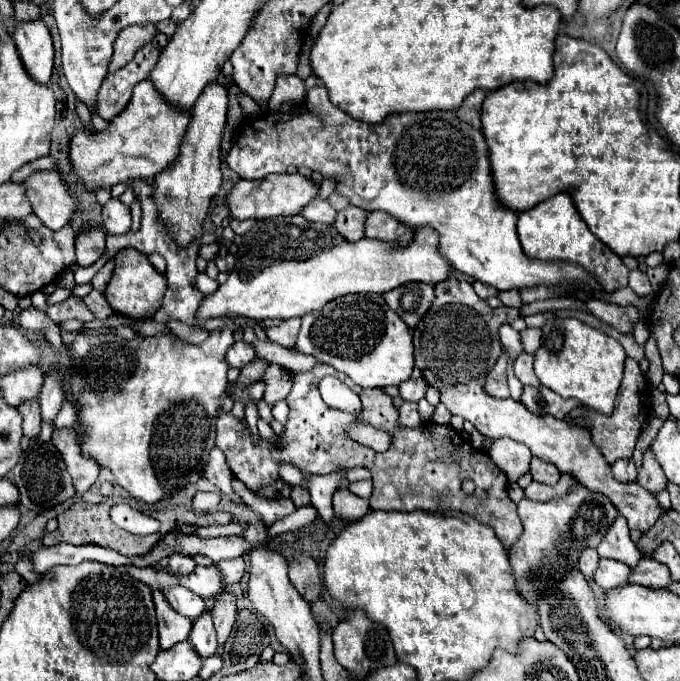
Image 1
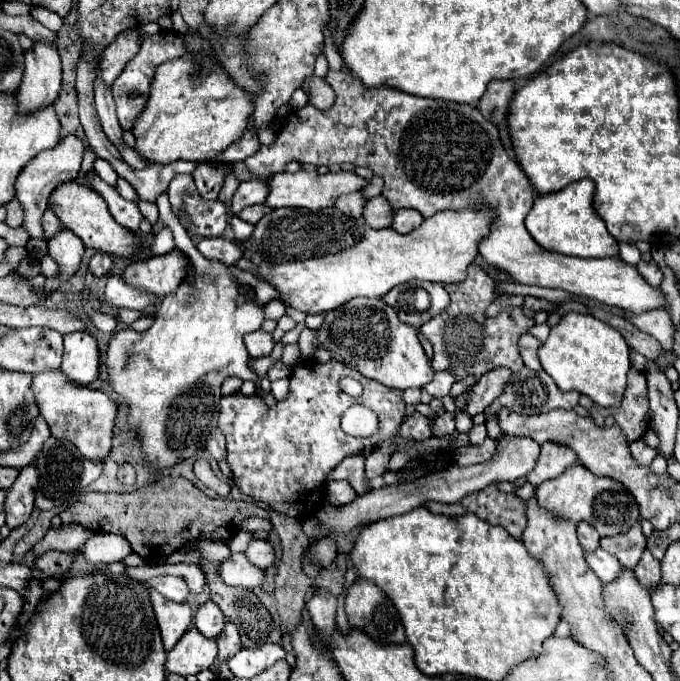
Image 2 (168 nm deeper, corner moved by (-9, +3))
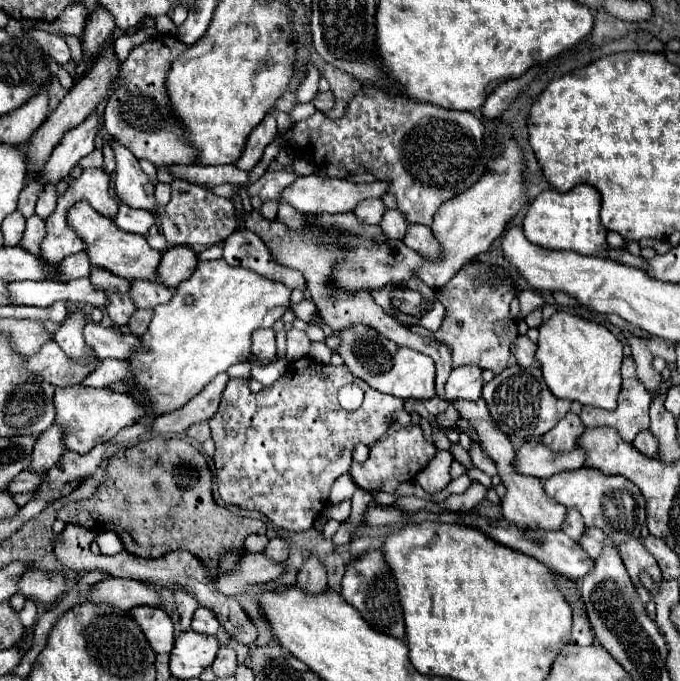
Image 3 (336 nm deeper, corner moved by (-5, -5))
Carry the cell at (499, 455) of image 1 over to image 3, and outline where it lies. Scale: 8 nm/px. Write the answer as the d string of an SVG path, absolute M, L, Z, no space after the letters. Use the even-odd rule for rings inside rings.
M526 441L516 453L516 469L524 475L538 479L548 479L562 471L580 469L586 463L586 453L582 447L572 449L570 453L554 453L540 441Z

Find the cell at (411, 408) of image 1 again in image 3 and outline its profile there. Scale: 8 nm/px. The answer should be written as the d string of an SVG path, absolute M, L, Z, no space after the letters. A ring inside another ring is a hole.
M410 425L410 427L402 427L390 435L386 435L384 439L376 441L370 449L370 457L366 463L354 463L350 469L350 475L354 479L354 483L364 489L364 491L396 491L396 487L400 483L412 481L426 465L428 461L436 455L436 447L434 443L424 439L424 433L420 429L420 425Z

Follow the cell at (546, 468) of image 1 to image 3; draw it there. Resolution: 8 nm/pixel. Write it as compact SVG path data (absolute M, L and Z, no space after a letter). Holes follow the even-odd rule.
M566 413L558 425L554 425L554 429L550 429L550 433L546 433L542 437L542 443L546 447L550 447L552 451L570 451L576 447L580 435L584 433L584 423L580 421L578 415L574 413Z

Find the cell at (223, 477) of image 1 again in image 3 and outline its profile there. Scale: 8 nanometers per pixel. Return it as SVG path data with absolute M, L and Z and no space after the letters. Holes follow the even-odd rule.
M194 423L194 425L188 427L186 435L200 441L200 443L204 443L210 437L210 427L208 427L208 423Z

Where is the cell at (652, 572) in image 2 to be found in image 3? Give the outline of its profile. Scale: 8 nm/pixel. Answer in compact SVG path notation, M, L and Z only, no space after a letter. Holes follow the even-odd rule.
M630 539L630 541L624 541L618 545L618 551L620 551L620 557L624 561L624 567L630 575L630 579L634 583L640 581L640 571L646 571L654 581L662 581L662 575L660 575L660 567L658 563L654 561L654 557L646 551L646 547L642 545L642 539Z

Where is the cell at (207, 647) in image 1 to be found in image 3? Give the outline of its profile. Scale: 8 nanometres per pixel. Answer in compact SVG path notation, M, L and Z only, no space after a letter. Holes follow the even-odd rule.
M198 607L194 611L194 617L192 617L192 629L198 631L198 633L204 633L204 635L216 635L218 631L218 619L214 617L214 613L206 607Z

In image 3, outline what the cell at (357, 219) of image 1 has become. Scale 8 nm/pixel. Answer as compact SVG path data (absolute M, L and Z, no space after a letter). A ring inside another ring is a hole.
M390 209L390 211L386 211L386 217L382 219L380 227L388 239L402 239L406 235L408 221L398 209Z

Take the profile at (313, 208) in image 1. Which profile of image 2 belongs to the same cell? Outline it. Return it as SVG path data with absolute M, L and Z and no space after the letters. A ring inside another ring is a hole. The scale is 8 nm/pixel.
M348 193L336 199L334 209L338 209L340 213L348 215L348 217L362 217L362 205L366 203L366 199L360 193Z

